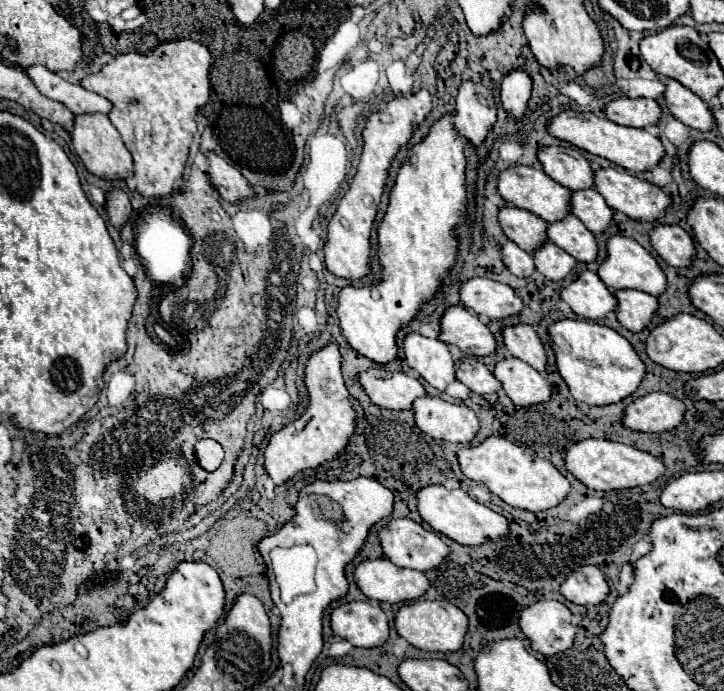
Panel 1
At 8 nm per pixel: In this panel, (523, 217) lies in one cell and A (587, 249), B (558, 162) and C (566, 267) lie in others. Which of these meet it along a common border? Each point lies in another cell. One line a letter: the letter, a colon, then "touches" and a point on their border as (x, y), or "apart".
A: touches (545, 232)
B: apart
C: touches (539, 245)

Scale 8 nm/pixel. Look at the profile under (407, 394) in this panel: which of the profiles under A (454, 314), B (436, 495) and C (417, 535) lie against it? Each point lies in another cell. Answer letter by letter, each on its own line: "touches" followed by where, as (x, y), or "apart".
A: apart
B: apart
C: apart

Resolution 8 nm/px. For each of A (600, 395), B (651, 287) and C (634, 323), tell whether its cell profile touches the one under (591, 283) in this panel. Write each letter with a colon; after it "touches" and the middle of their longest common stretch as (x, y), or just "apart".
A: touches (588, 319)
B: touches (603, 281)
C: touches (615, 299)

